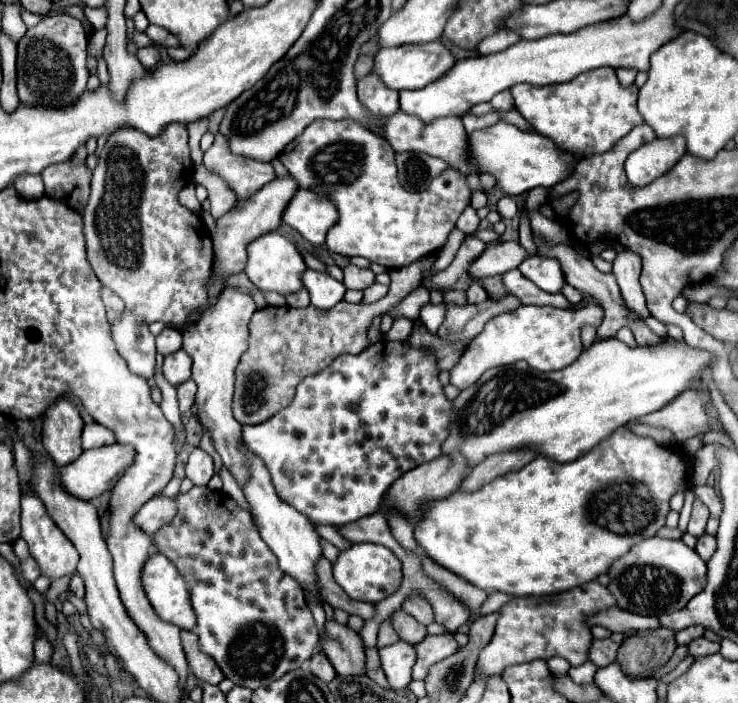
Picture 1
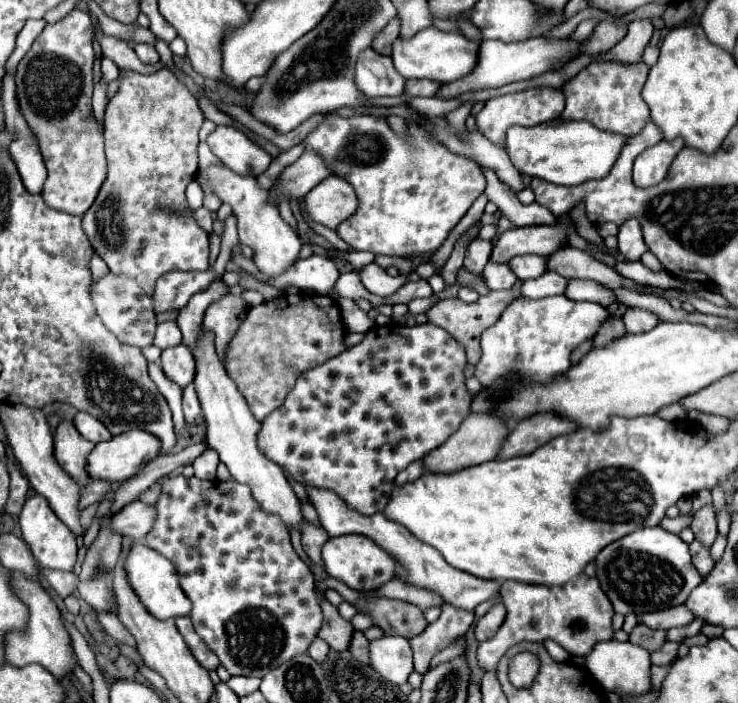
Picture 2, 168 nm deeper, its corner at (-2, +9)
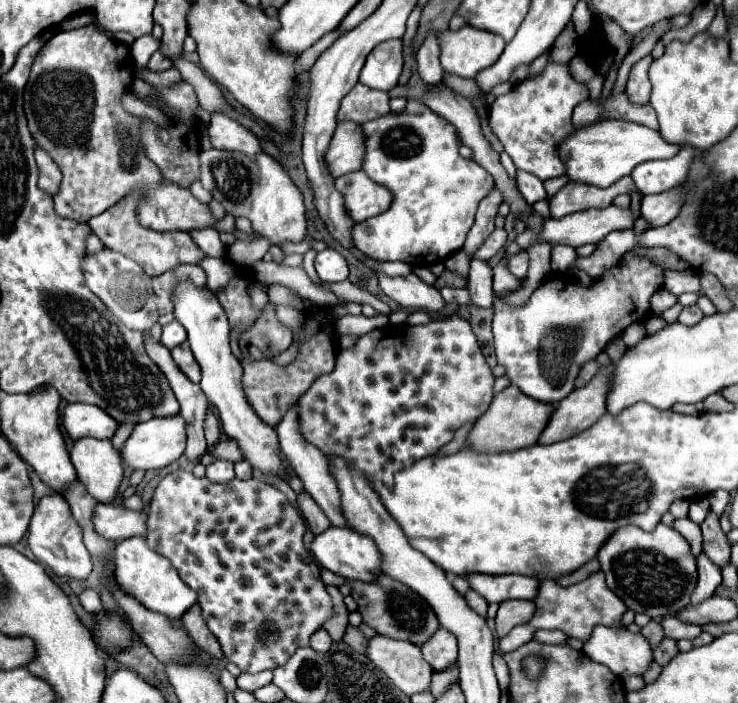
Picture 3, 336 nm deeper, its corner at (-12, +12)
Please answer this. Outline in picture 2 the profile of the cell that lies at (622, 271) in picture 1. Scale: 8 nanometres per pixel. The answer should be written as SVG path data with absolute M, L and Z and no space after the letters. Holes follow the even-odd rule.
M632 217L632 219L628 219L626 223L620 225L620 231L618 231L618 249L630 261L638 261L640 255L644 251L648 251L648 247L642 241L640 221L636 217Z

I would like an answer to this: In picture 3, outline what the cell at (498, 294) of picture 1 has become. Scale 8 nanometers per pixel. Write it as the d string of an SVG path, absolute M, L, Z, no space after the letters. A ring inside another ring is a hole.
M444 270L444 272L438 276L438 280L436 280L434 286L436 286L436 288L444 288L444 286L450 286L450 288L466 288L466 286L468 286L468 280L462 278L458 272Z

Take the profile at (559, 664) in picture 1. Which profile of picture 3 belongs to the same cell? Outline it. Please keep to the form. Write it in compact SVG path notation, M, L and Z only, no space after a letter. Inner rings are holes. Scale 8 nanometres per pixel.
M538 630L534 634L534 638L538 642L546 642L546 644L566 644L566 634L560 630Z

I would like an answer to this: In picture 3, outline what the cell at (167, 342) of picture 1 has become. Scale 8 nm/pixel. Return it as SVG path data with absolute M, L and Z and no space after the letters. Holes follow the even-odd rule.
M174 320L174 322L170 322L170 324L166 324L162 328L162 344L166 348L174 348L174 346L182 344L184 340L186 340L186 330L184 330L184 326L180 322Z

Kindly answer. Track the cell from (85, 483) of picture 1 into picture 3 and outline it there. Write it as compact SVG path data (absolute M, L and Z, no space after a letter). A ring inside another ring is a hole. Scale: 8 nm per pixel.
M182 416L152 418L148 422L140 422L134 426L130 438L120 448L120 458L122 464L130 466L132 470L158 470L178 460L184 452L184 446L186 446L186 432Z

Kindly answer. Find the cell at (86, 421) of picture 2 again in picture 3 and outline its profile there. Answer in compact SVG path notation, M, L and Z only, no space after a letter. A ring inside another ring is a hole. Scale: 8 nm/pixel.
M80 402L66 406L62 422L74 440L84 436L112 438L118 428L118 422L112 420L104 410L100 410L94 404L80 404Z

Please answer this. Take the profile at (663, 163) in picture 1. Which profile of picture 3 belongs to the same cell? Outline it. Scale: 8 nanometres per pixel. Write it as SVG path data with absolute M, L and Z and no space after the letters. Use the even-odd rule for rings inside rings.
M684 144L676 156L668 160L642 162L632 170L630 176L642 194L660 194L672 190L684 184L694 154L696 150L690 144Z

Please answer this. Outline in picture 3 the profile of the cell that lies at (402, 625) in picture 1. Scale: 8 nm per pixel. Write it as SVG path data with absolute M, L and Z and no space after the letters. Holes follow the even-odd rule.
M380 574L374 582L352 582L352 598L358 604L362 620L372 626L378 634L396 640L410 640L422 646L438 628L438 618L424 598L412 592L408 586L392 580L386 574Z

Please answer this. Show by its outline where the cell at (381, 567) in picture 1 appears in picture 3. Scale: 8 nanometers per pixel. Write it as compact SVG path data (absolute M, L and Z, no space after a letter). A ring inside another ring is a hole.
M330 526L328 532L322 532L320 536L314 538L312 546L310 546L314 558L320 562L320 566L324 566L326 570L340 574L348 580L360 580L360 582L372 582L376 580L376 576L382 572L380 564L380 550L376 548L374 540L352 530L352 528L334 528Z

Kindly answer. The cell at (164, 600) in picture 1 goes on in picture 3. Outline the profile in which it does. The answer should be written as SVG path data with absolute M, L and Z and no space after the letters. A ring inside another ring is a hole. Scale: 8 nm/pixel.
M142 536L126 538L116 544L114 552L116 560L116 580L120 580L120 586L128 590L140 604L144 604L148 610L164 614L168 618L180 618L192 604L196 604L196 592L188 588L176 568L172 568L172 562L158 552L152 552Z

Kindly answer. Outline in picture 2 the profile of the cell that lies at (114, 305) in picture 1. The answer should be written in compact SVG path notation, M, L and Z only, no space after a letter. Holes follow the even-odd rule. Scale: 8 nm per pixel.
M94 253L92 259L90 259L90 271L92 271L92 277L94 277L96 281L108 273L108 267L104 265L104 261L102 261L96 253Z

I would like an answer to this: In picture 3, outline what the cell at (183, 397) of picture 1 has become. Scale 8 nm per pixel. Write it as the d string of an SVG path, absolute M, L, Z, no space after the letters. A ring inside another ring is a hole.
M208 406L208 416L206 416L206 420L204 420L204 434L206 434L206 442L208 442L210 448L212 448L212 446L218 442L218 438L220 438L220 422L218 422L218 418L214 416L214 412L212 412L210 406Z

